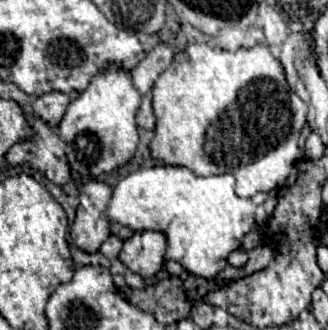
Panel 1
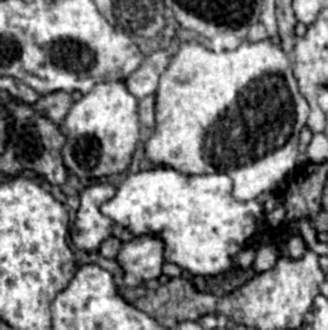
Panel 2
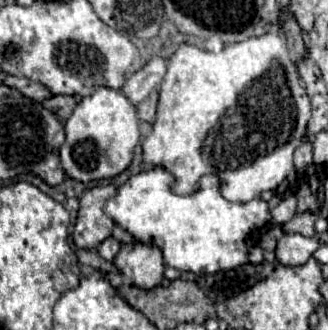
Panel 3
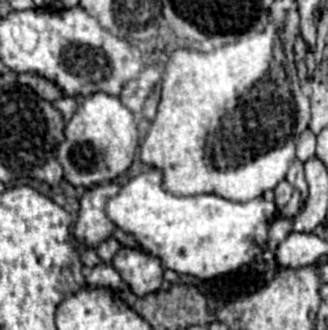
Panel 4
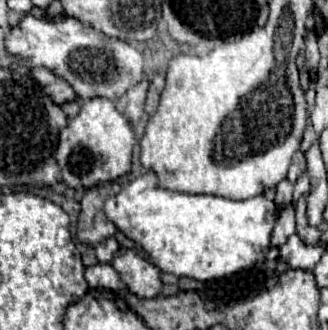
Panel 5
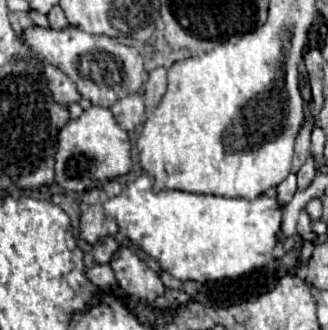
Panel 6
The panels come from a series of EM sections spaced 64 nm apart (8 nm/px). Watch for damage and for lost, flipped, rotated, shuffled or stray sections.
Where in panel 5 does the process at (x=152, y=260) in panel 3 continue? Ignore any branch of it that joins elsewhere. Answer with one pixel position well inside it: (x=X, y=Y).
(x=142, y=277)

